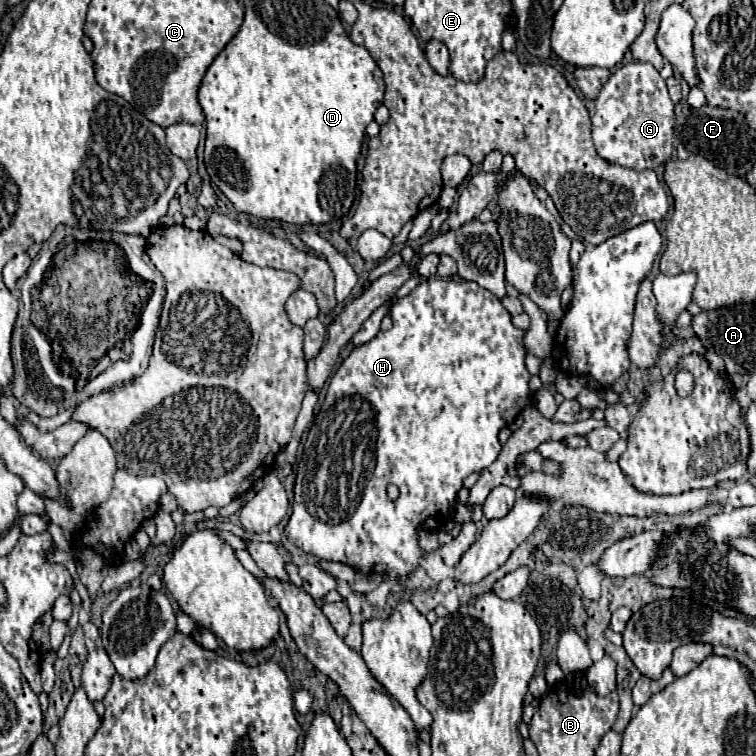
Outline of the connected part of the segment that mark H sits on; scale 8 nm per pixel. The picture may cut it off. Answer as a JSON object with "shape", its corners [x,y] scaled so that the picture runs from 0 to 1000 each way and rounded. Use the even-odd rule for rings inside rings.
{"shape":[[[566,368],[553,381],[548,381],[540,392],[529,394],[519,405],[516,418],[519,418],[521,431],[513,439],[500,439],[489,452],[468,460],[437,503],[431,529],[421,550],[415,553],[415,563],[410,566],[407,579],[402,585],[402,601],[394,614],[392,643],[389,643],[386,683],[376,698],[376,706],[389,722],[394,722],[397,728],[423,741],[452,743],[463,751],[471,751],[471,757],[481,757],[481,759],[500,757],[500,759],[508,759],[511,765],[534,767],[553,751],[553,741],[563,733],[553,722],[553,704],[582,701],[598,685],[598,675],[606,661],[603,656],[614,640],[614,632],[624,624],[638,624],[659,606],[664,595],[656,579],[661,566],[675,563],[677,556],[701,534],[701,516],[698,516],[701,495],[693,481],[693,474],[696,474],[696,463],[690,455],[693,439],[675,426],[675,415],[661,402],[661,397],[651,392],[651,386],[635,381],[630,373],[598,370],[598,368]],[[513,640],[526,643],[529,656],[524,661],[513,659],[511,653]]]}

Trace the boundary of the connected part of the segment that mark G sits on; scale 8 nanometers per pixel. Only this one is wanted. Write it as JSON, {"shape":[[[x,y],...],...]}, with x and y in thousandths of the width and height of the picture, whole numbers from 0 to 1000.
{"shape":[[[833,82],[820,87],[807,106],[794,119],[788,130],[788,151],[783,153],[783,188],[794,209],[833,222],[833,225],[865,225],[876,220],[889,206],[889,183],[892,183],[892,138],[886,132],[878,103],[862,85]]]}

